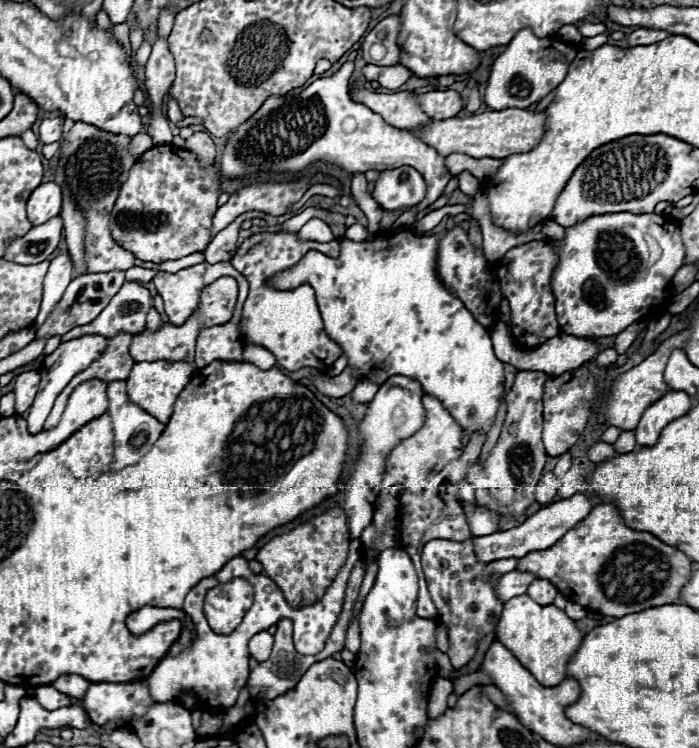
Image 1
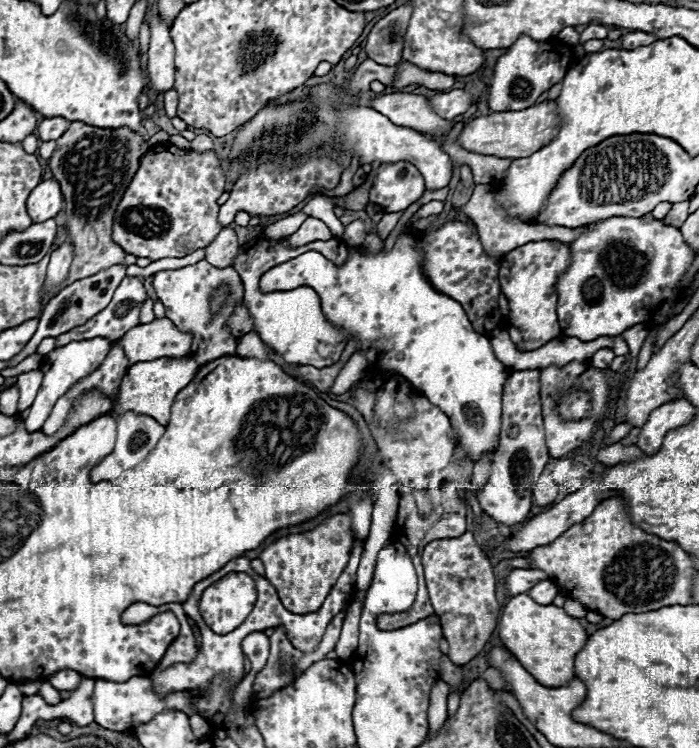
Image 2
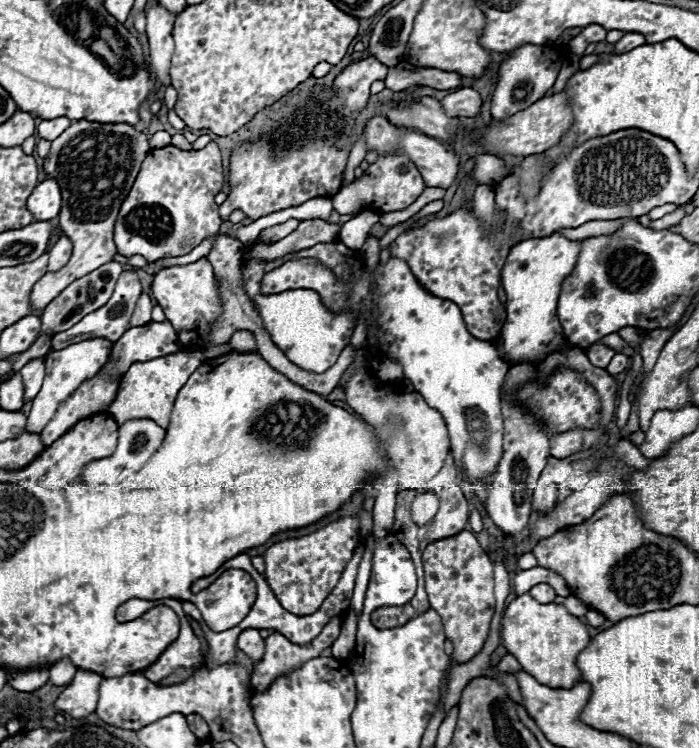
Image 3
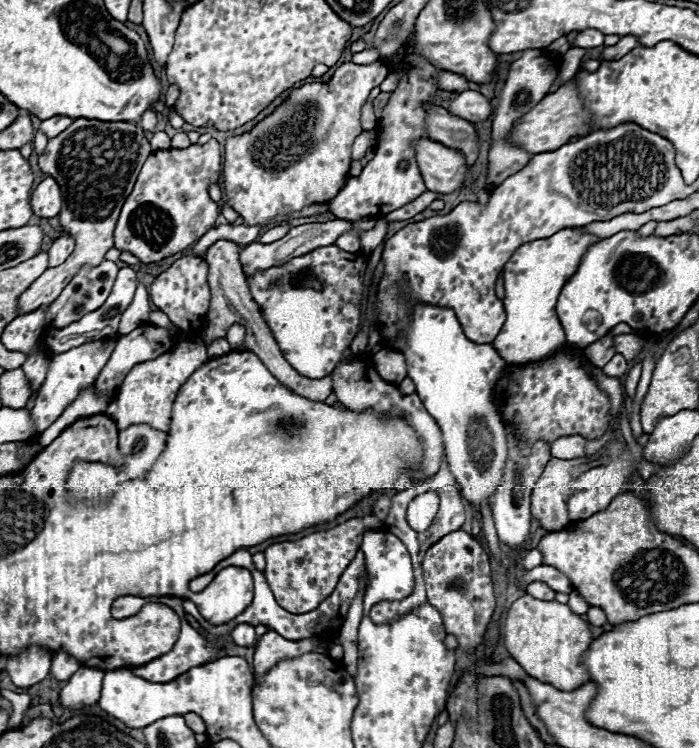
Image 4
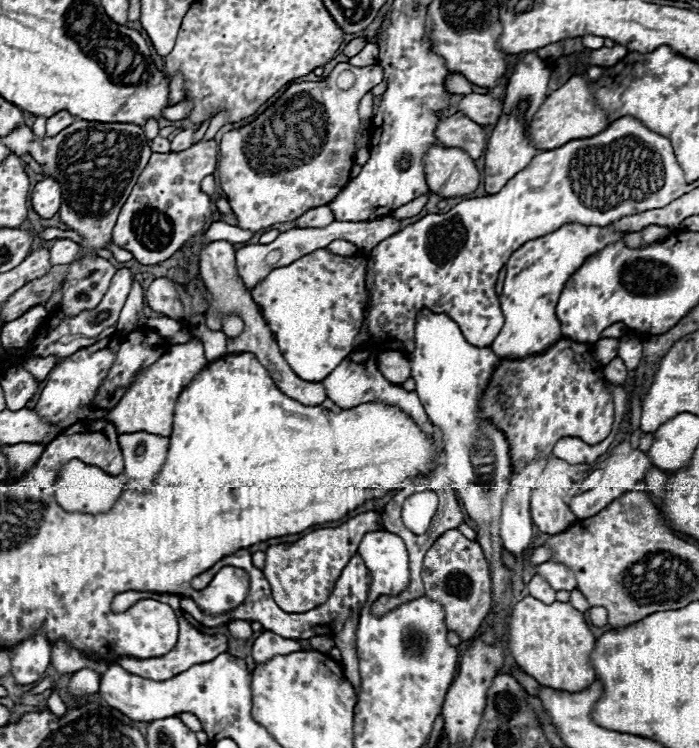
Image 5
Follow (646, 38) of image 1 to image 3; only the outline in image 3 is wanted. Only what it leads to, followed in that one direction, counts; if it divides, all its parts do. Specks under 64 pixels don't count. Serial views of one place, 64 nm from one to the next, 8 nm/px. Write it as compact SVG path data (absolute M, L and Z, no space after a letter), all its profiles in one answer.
M626 32L626 34L616 42L616 46L614 46L612 54L624 54L624 52L630 52L630 50L634 50L634 48L642 46L642 44L644 44L644 36L642 36L642 34Z

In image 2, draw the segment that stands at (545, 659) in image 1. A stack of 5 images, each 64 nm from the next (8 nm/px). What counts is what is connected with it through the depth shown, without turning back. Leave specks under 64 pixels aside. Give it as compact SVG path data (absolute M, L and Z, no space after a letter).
M520 594L510 598L502 608L500 640L542 686L558 688L568 686L576 678L574 658L584 648L588 634L576 618L564 612L564 608L554 604L542 606L528 594Z

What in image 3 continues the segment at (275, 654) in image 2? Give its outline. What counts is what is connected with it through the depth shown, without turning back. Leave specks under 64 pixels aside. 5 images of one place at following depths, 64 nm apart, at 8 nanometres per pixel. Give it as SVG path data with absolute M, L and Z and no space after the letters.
M338 616L334 620L330 620L330 624L326 624L324 632L306 646L292 644L280 632L270 634L268 638L264 638L264 656L262 656L262 660L256 662L256 682L252 682L252 688L256 692L266 690L270 686L270 682L274 680L274 676L288 672L290 668L296 668L298 664L302 664L302 660L320 656L322 650L332 646L332 642L338 638L338 634L340 634Z

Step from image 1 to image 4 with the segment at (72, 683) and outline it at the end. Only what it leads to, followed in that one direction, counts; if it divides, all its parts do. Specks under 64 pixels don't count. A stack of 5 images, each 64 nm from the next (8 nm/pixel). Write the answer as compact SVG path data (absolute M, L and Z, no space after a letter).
M60 650L52 656L50 672L56 680L68 680L80 666L82 664L74 656Z

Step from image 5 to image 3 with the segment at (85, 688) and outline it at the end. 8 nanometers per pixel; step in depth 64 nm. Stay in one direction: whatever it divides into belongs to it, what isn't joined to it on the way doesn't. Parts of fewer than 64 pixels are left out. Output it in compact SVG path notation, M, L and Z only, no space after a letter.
M78 670L72 682L64 688L64 692L56 700L56 710L68 712L72 718L86 718L90 712L94 712L98 702L98 688L100 688L102 676L88 670Z

